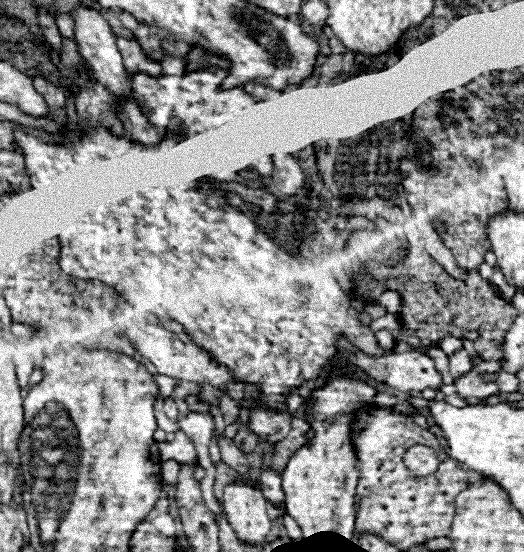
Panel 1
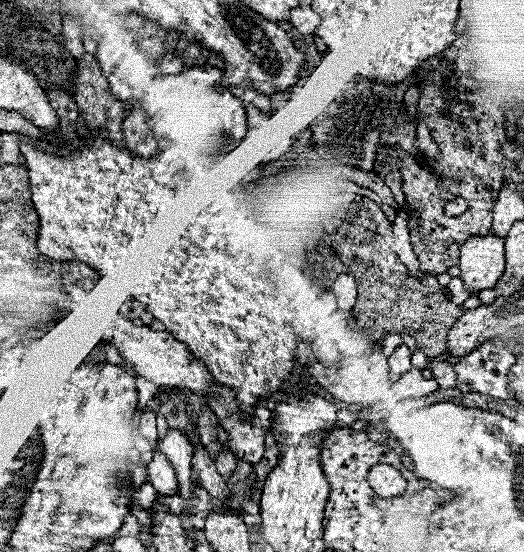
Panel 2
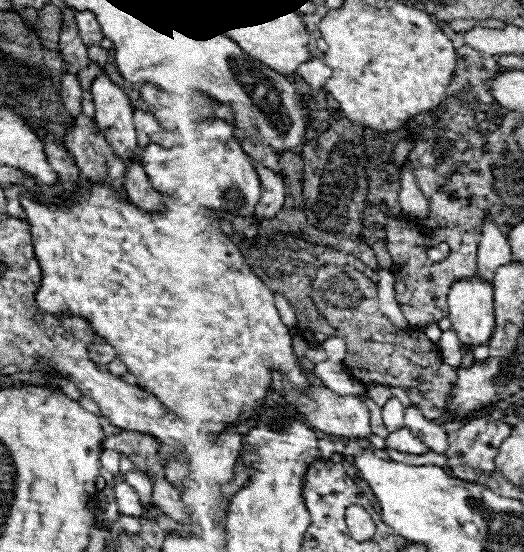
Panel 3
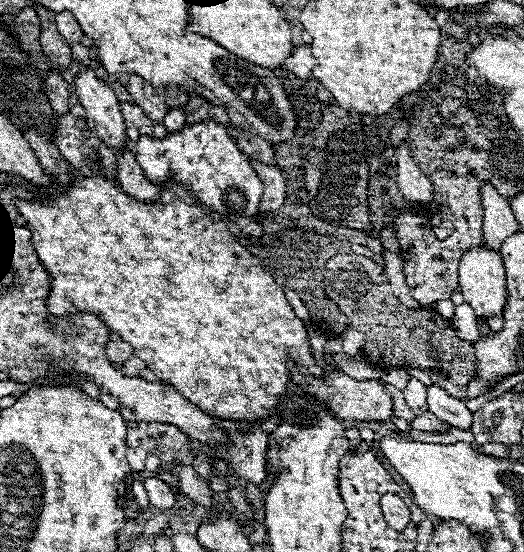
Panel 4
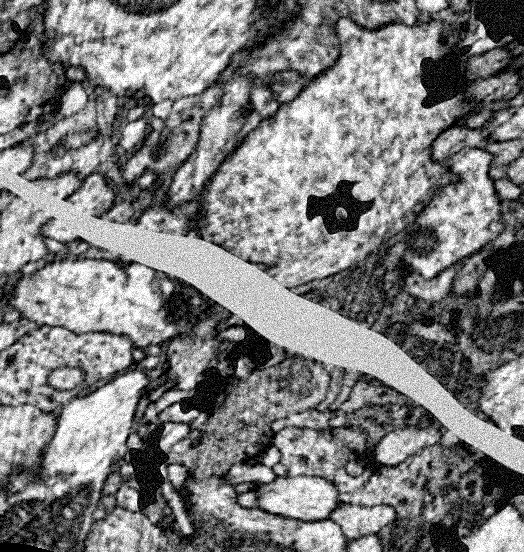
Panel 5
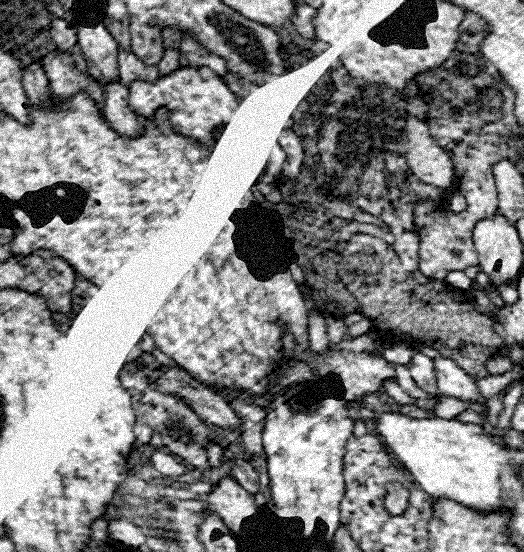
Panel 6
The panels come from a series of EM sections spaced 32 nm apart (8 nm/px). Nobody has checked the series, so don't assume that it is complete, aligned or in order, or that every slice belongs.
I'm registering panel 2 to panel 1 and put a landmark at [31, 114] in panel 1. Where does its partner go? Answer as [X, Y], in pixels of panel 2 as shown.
[44, 131]

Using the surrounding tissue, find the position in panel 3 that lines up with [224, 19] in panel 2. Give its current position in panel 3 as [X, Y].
[233, 73]

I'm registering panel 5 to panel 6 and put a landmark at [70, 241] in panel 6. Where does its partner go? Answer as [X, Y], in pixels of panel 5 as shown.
[346, 80]

